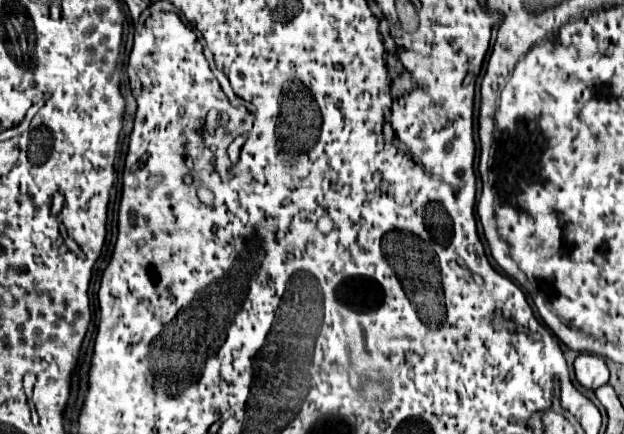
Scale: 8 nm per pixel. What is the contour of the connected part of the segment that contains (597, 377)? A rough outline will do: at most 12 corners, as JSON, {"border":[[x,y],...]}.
{"border":[[580,353],[576,381],[586,389],[608,383],[604,357]]}

